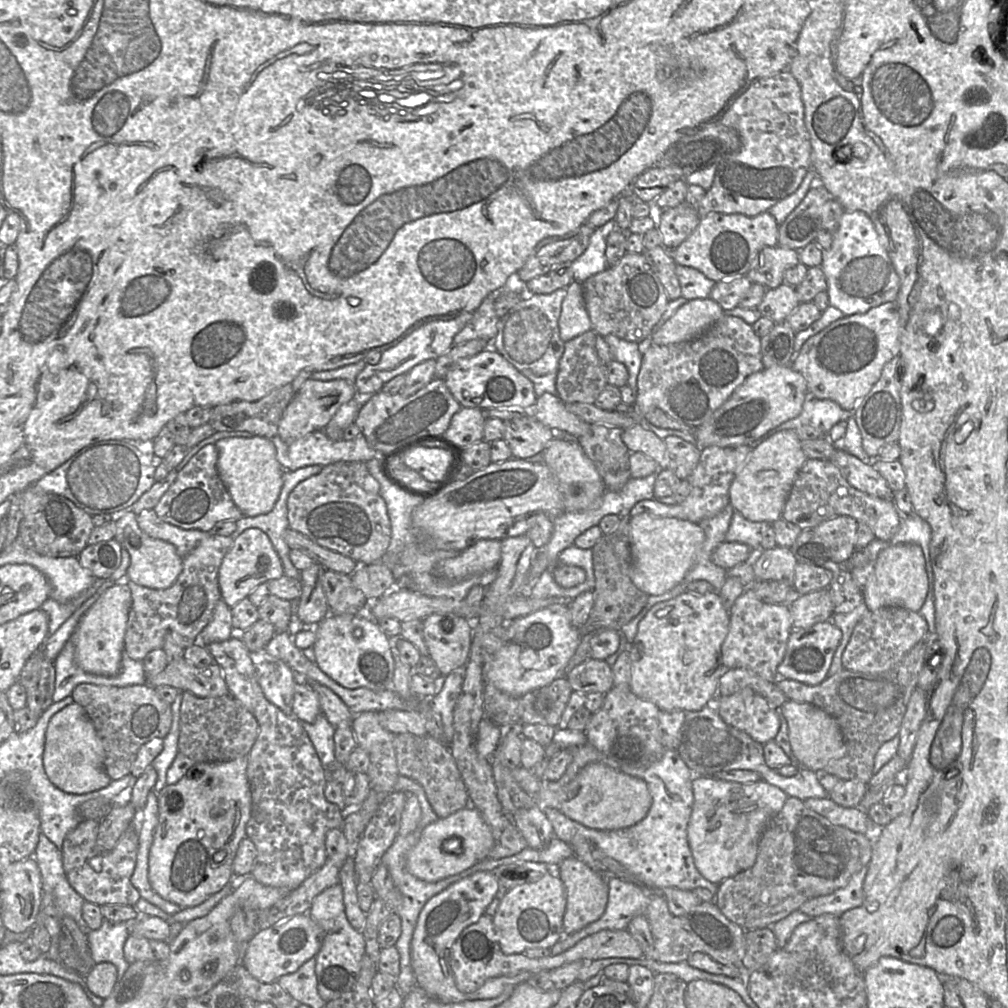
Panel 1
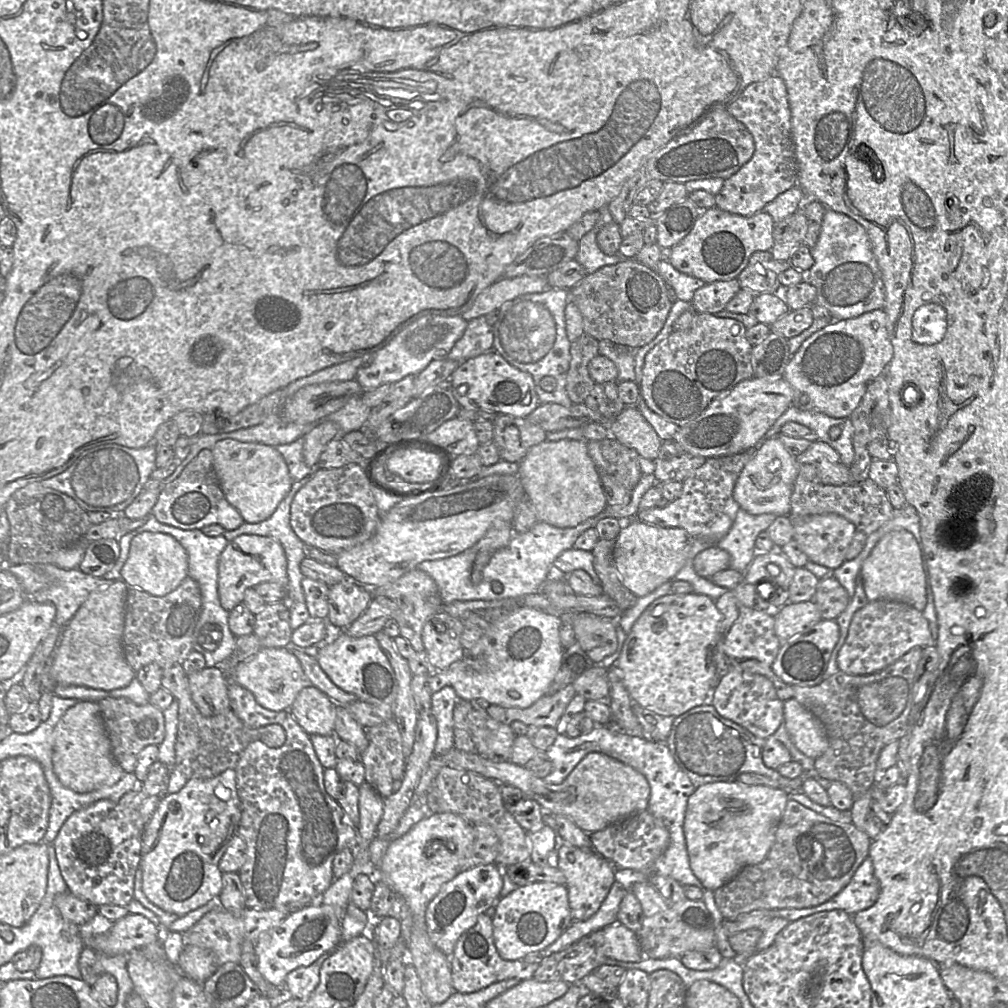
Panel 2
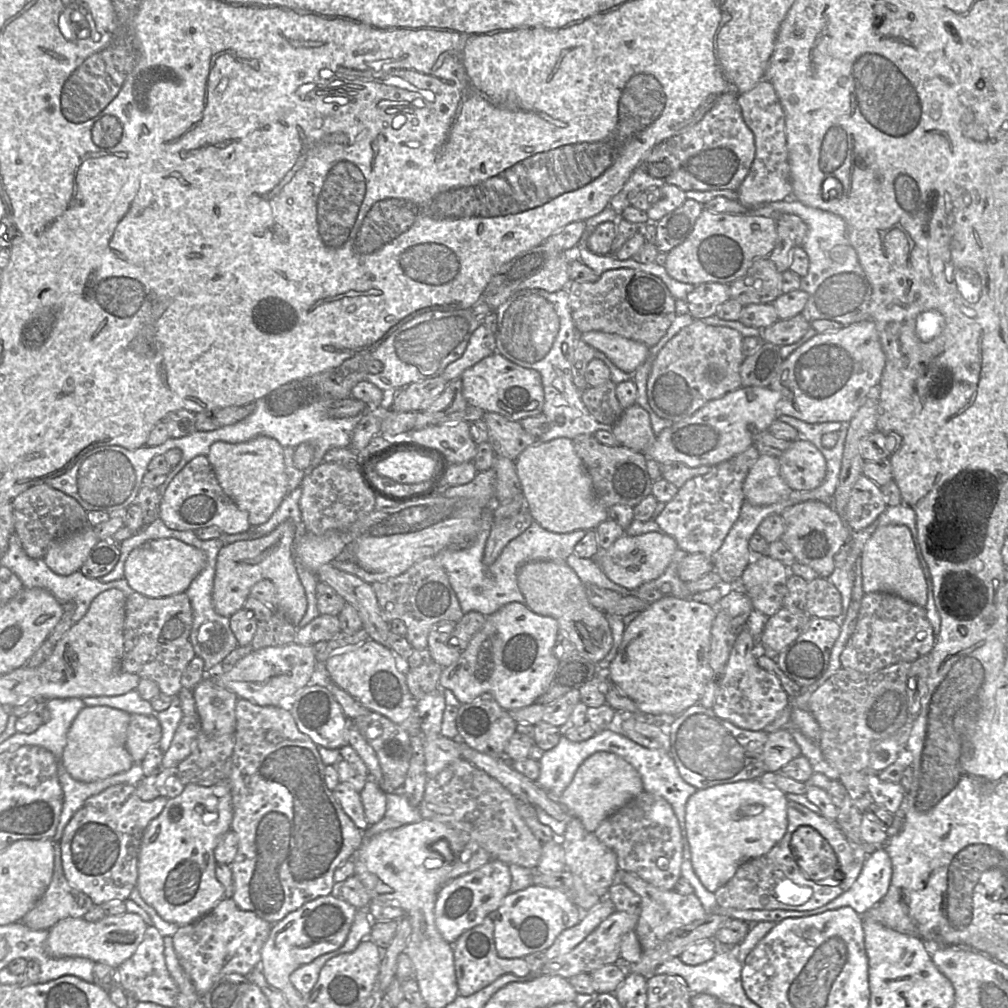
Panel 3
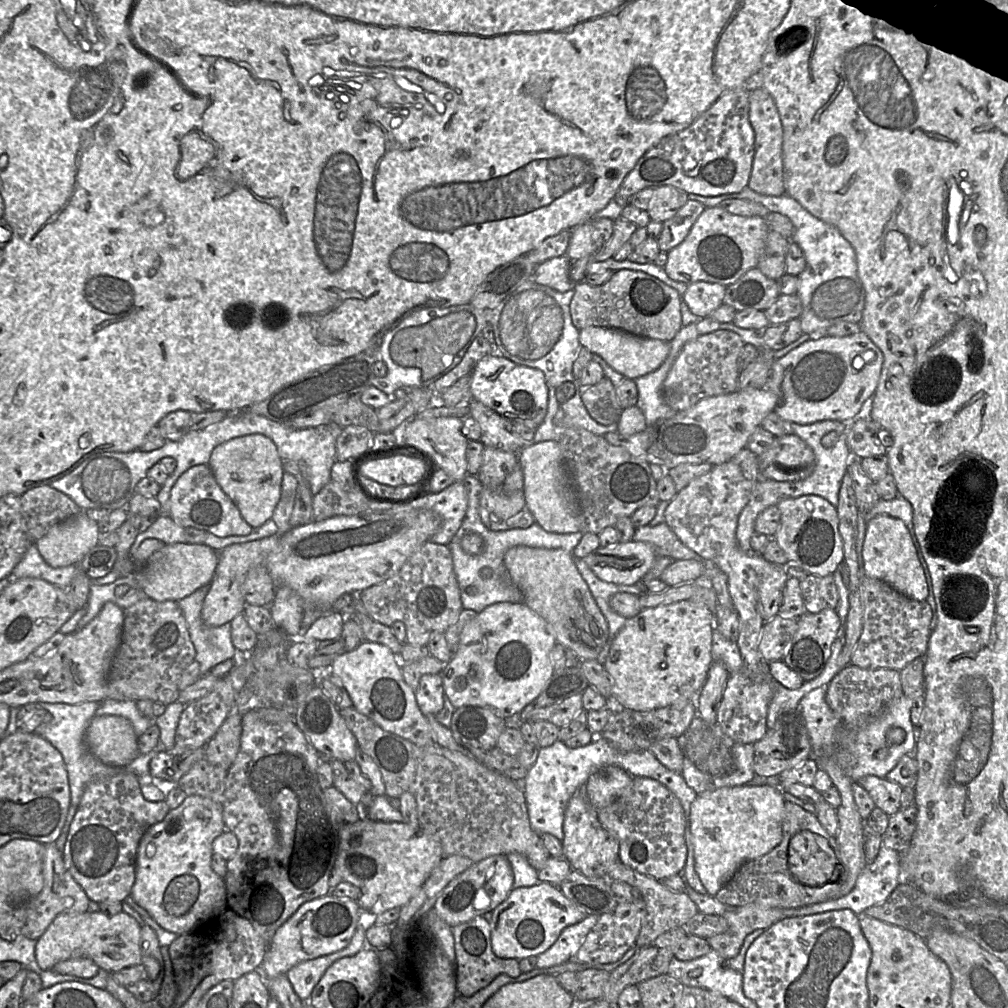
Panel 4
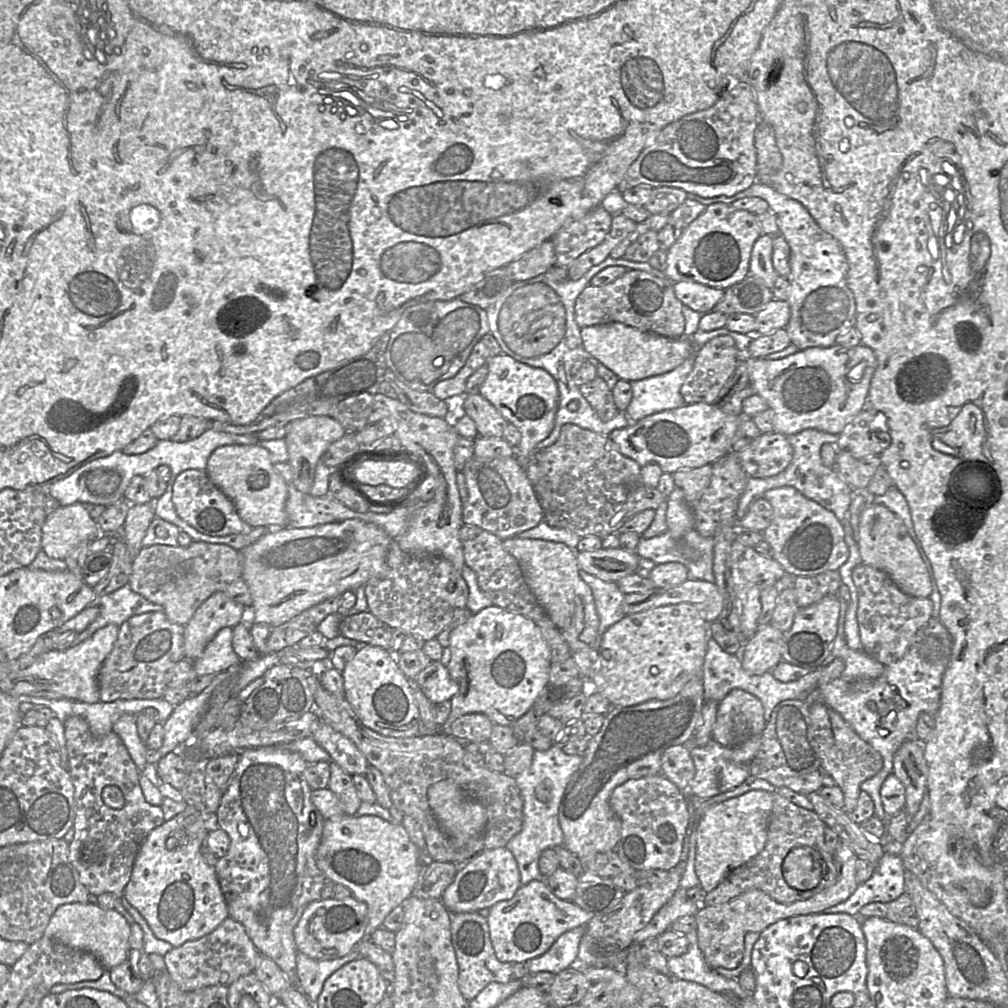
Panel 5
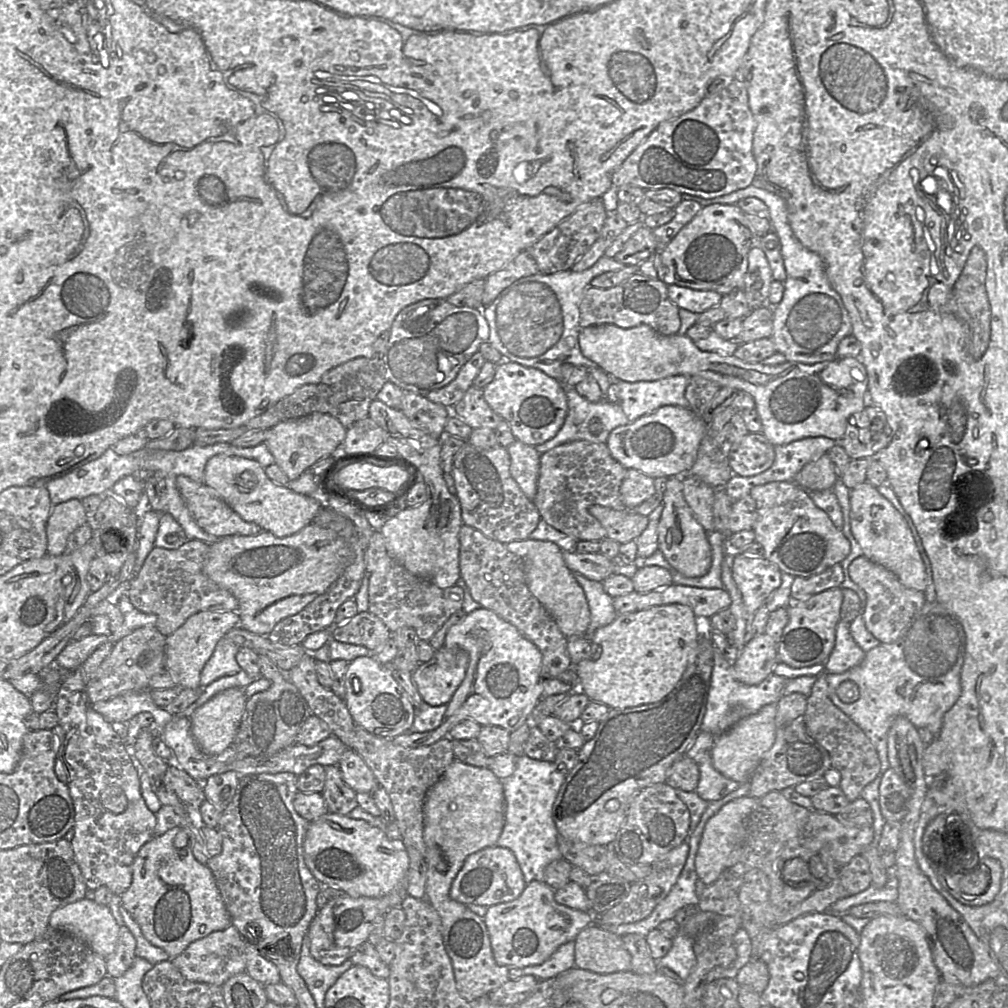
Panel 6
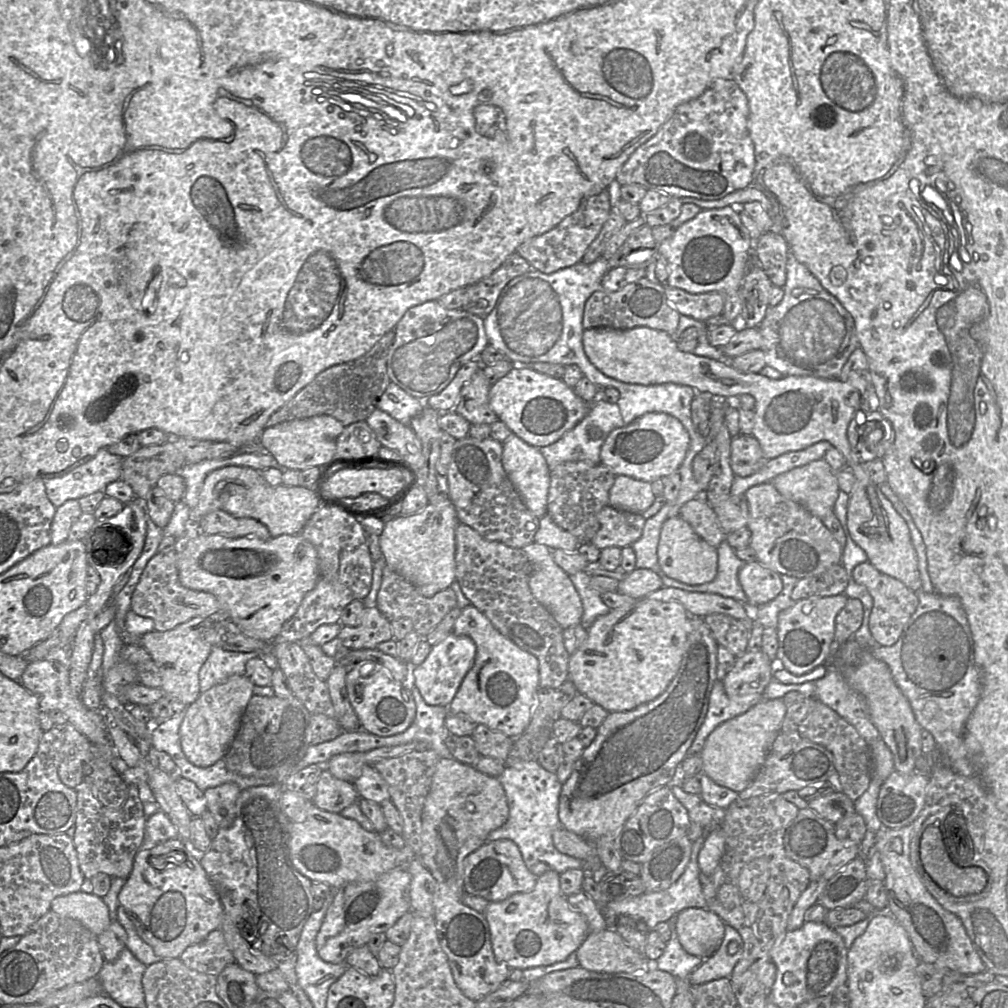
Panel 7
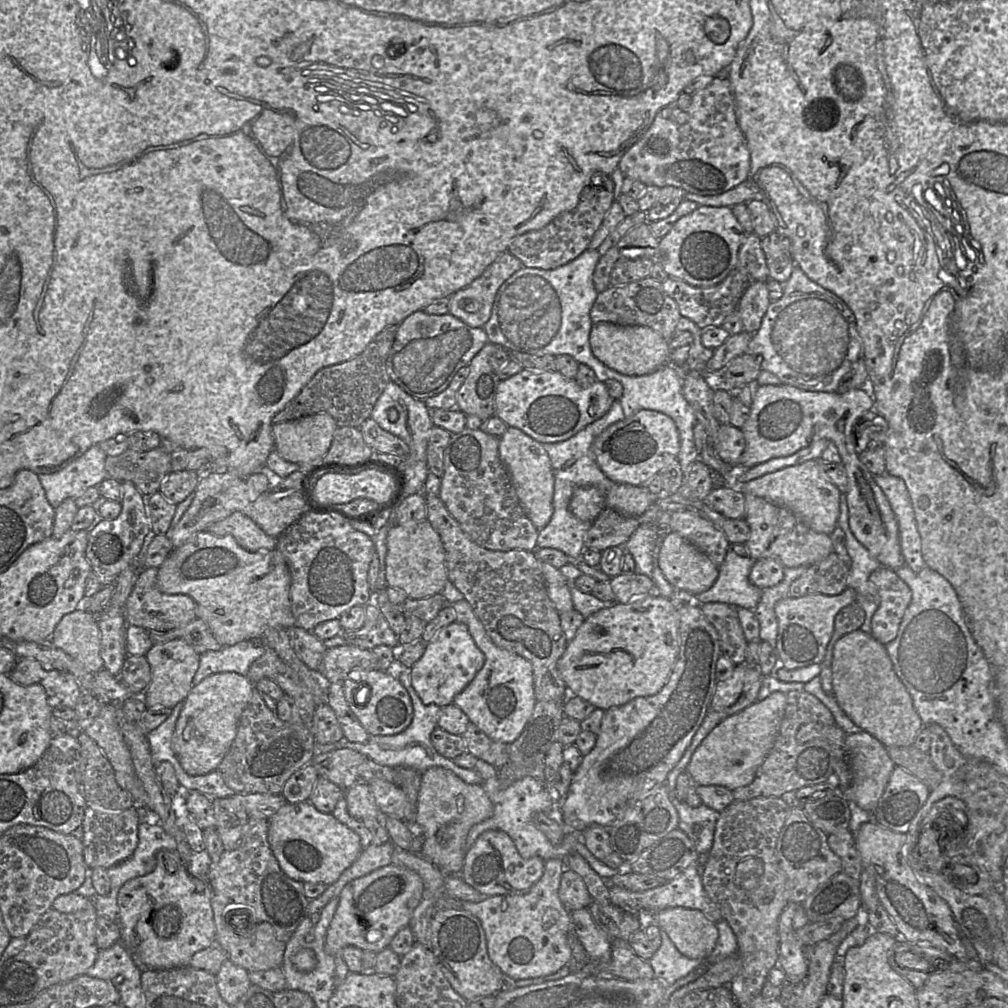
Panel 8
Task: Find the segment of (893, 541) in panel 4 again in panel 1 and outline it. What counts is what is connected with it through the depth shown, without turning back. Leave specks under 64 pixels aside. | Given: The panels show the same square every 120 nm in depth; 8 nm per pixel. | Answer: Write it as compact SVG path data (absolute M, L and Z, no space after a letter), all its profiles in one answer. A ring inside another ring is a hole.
M902 543L880 551L862 592L870 611L883 607L901 607L919 612L928 593L928 576L921 547L913 543Z

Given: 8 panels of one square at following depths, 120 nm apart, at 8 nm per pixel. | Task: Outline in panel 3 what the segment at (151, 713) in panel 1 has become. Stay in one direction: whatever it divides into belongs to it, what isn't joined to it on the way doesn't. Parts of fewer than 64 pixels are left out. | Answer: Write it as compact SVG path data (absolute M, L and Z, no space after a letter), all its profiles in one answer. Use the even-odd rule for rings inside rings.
M130 714L125 746L134 763L140 763L150 748L158 746L161 736L162 728L155 714Z

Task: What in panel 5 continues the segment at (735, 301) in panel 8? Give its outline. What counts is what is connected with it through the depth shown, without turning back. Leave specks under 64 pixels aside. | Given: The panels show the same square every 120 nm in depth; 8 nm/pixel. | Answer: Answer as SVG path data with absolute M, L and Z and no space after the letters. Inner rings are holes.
M677 282L673 284L673 288L683 305L701 314L712 311L725 294L723 289L695 282Z

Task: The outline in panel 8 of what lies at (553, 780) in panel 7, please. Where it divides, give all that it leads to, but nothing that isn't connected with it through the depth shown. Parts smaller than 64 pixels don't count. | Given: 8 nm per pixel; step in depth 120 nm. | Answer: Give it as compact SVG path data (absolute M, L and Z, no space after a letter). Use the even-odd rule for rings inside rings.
M477 759L474 770L478 772L482 778L481 785L494 805L494 813L490 818L475 824L470 829L465 844L466 852L483 832L487 830L501 830L511 837L519 854L523 858L538 856L544 861L557 858L564 860L566 864L566 858L569 855L578 853L584 857L591 868L605 880L609 880L612 876L617 874L630 873L632 869L632 863L630 862L626 861L619 868L611 868L603 861L597 859L584 844L583 831L567 831L562 843L559 845L554 845L549 841L547 836L533 824L533 814L537 812L544 812L545 814L555 815L556 806L551 792L535 777L525 776L508 787L501 787L498 781L497 769L491 764L485 762L484 760Z

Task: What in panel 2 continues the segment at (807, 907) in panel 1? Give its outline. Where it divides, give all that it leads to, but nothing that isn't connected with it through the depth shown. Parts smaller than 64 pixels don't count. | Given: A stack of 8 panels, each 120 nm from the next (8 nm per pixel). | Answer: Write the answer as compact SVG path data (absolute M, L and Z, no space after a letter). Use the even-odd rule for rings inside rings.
M868 856L855 871L849 883L833 898L810 908L784 908L773 910L772 917L782 917L789 922L815 913L841 909L853 915L872 906L880 892L880 883L874 873L873 862Z

